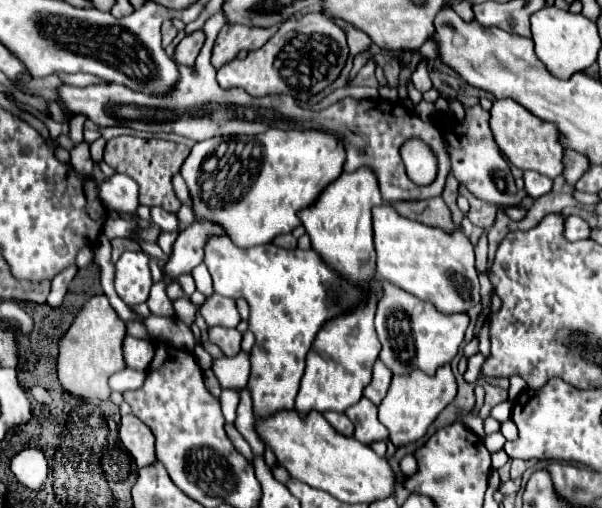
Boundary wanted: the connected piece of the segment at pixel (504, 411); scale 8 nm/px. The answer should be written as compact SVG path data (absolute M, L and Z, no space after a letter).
M505 400L505 402L497 404L497 406L491 410L491 416L493 416L495 420L499 420L499 422L509 420L509 418L511 418L511 402Z

